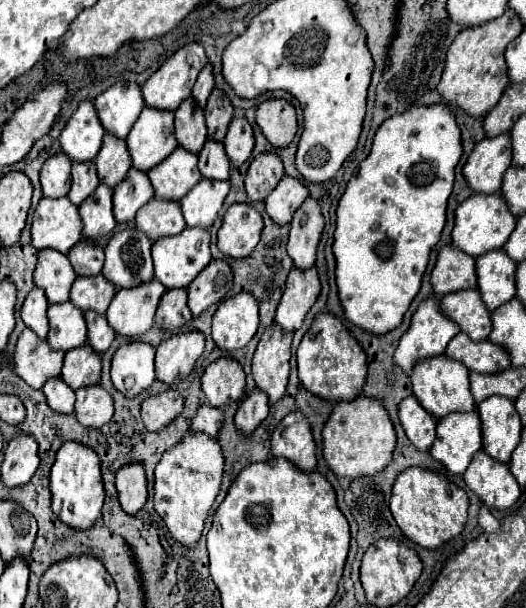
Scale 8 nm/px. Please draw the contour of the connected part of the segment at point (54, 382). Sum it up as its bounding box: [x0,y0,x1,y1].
[43,377,75,413]

